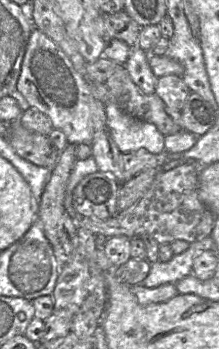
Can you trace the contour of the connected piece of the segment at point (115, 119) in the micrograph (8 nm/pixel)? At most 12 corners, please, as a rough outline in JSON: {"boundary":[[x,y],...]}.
{"boundary":[[111,103],[105,112],[120,152],[144,148],[165,153],[165,136],[154,124]]}

